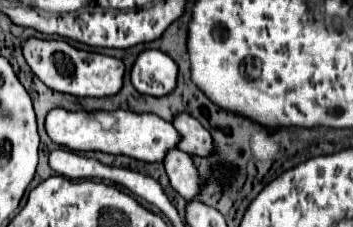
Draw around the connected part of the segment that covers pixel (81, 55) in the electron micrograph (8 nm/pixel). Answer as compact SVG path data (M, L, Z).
M31 36L23 42L23 56L45 86L65 94L101 98L101 96L117 94L123 84L125 66L119 58L101 52L87 52L87 50L73 48L67 40L45 40L45 38Z

